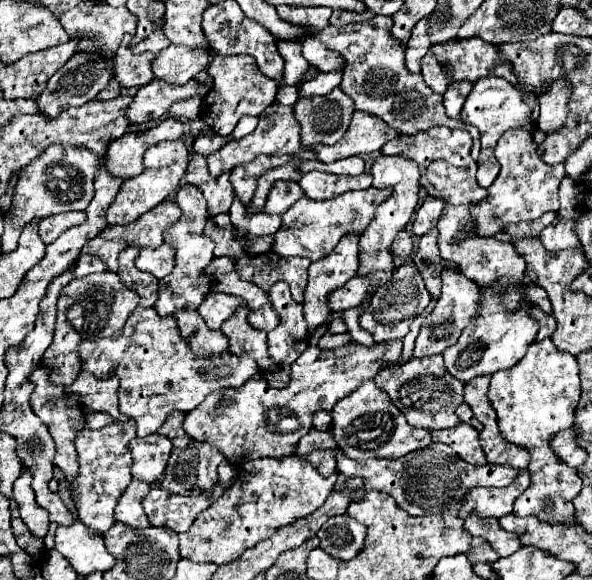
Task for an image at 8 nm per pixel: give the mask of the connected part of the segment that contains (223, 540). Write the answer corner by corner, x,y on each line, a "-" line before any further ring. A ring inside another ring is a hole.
296,455
248,461
238,469
234,485
194,519
190,531
180,535
180,555
194,563
230,563
246,549
272,537
280,527
316,511
332,493
336,477
336,473
322,477
308,461
302,461

